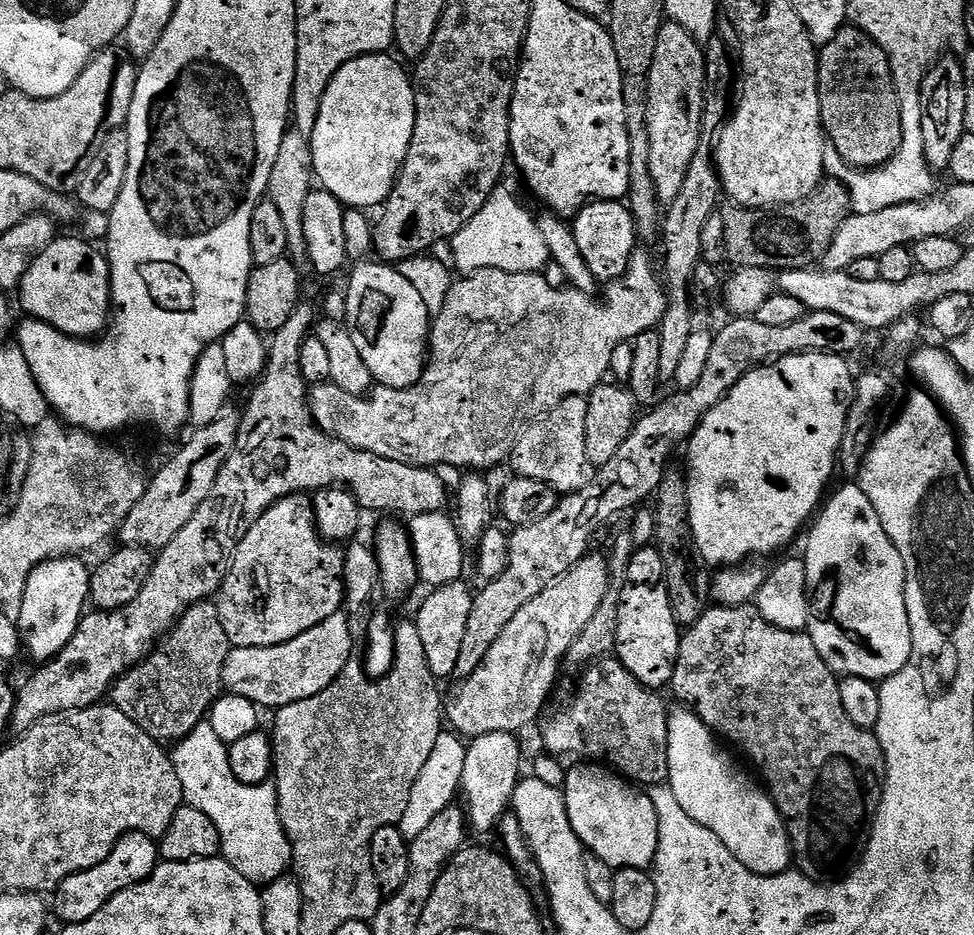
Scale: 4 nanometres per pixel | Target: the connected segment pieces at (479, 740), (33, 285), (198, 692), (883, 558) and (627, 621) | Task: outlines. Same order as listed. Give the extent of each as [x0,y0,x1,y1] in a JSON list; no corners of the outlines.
[[462,733,522,832],[18,235,112,338],[111,602,232,742],[802,482,912,682],[615,547,682,689]]

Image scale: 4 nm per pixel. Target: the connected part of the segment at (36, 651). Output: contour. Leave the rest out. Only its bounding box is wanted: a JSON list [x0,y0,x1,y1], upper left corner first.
[18,558,90,662]

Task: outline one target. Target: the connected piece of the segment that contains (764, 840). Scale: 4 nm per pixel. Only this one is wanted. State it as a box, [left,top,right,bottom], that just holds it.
[668,706,794,876]

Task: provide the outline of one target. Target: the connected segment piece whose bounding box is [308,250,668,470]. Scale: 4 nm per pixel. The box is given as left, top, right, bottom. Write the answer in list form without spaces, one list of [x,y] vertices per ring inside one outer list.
[[[644,250],[637,251],[632,257],[632,266],[621,280],[611,281],[607,285],[608,301],[603,304],[600,300],[595,300],[595,295],[587,292],[580,292],[571,286],[567,288],[555,288],[550,286],[544,274],[539,272],[507,272],[506,270],[494,270],[487,268],[481,272],[471,273],[467,278],[460,278],[455,281],[446,298],[446,306],[442,306],[440,312],[435,313],[430,324],[430,351],[426,356],[426,367],[422,378],[412,388],[386,388],[383,386],[373,387],[367,396],[355,396],[346,394],[331,382],[327,384],[317,384],[311,389],[308,404],[312,408],[312,416],[316,419],[324,432],[329,436],[338,438],[350,446],[354,446],[363,452],[378,454],[382,458],[390,458],[394,462],[406,462],[416,464],[420,468],[431,468],[435,470],[440,464],[449,464],[463,470],[487,470],[495,468],[497,464],[503,464],[511,457],[512,452],[518,446],[522,434],[537,420],[547,417],[566,398],[571,396],[587,397],[598,385],[609,375],[612,359],[618,350],[618,346],[635,341],[636,337],[643,332],[651,332],[663,320],[668,309],[668,293],[665,285],[656,277],[656,268],[648,261],[648,256]]]

